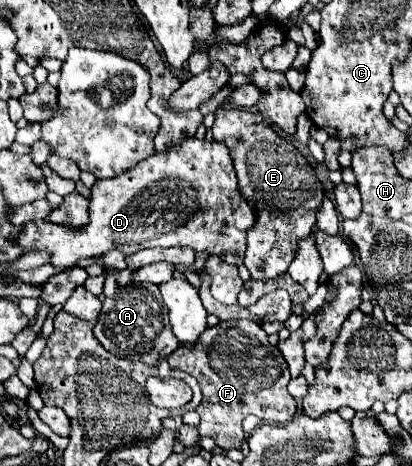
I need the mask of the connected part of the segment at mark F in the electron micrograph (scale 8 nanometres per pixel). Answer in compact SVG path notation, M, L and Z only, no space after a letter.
M230 320L230 322L220 322L217 326L208 327L200 334L200 338L194 346L176 348L170 354L168 362L172 368L184 370L198 380L198 384L202 388L202 402L196 408L196 412L200 414L198 432L200 432L200 436L214 438L216 444L224 450L240 448L240 442L244 438L242 420L248 414L260 416L268 424L286 424L296 414L296 402L286 390L286 384L290 382L290 372L286 370L286 360L282 358L280 350L268 342L268 334L260 328L260 324L256 324L252 320Z

